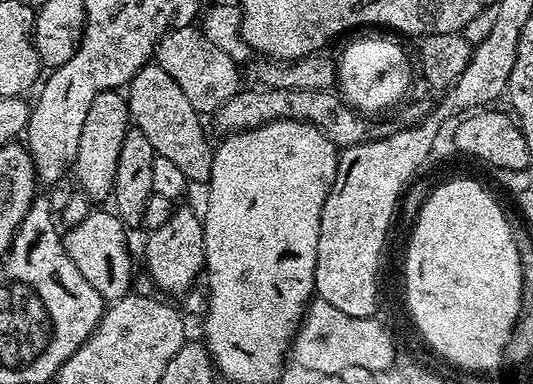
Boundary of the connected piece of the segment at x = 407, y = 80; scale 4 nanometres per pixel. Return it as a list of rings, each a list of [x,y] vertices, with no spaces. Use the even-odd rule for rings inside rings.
[[[369,30],[354,35],[357,37],[348,42],[335,64],[335,86],[341,100],[358,112],[368,116],[379,114],[380,120],[393,120],[393,116],[401,116],[401,104],[413,103],[408,97],[413,76],[402,46],[389,39],[388,33],[379,32],[382,31]]]

